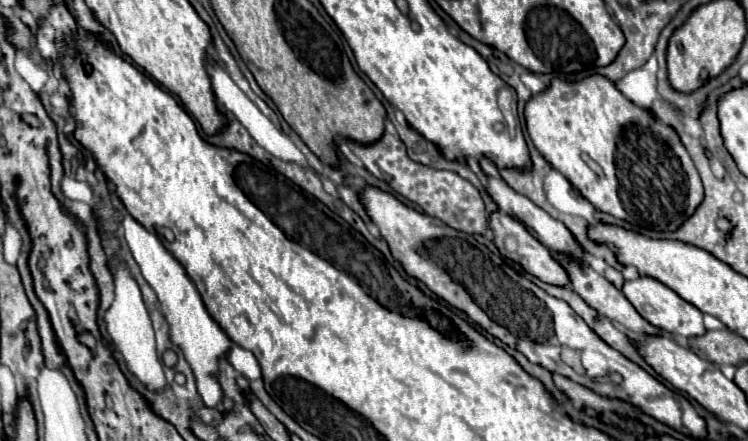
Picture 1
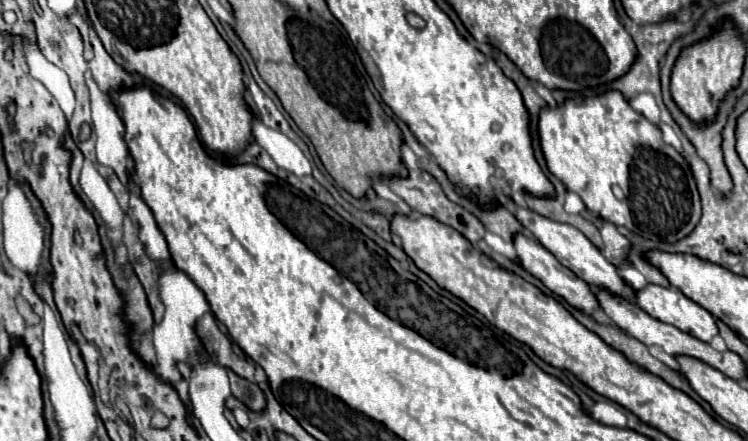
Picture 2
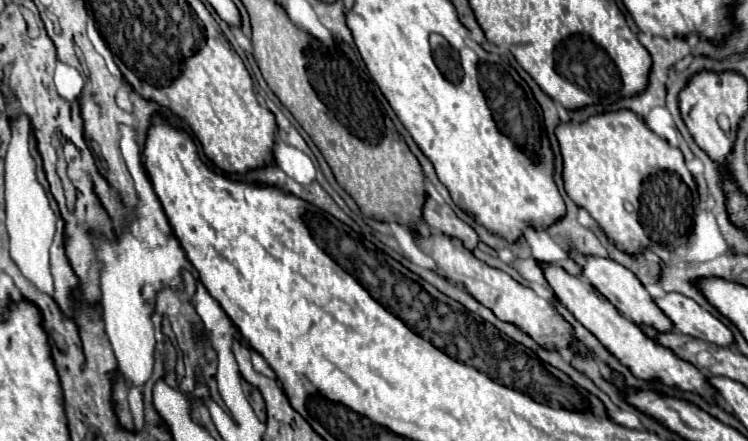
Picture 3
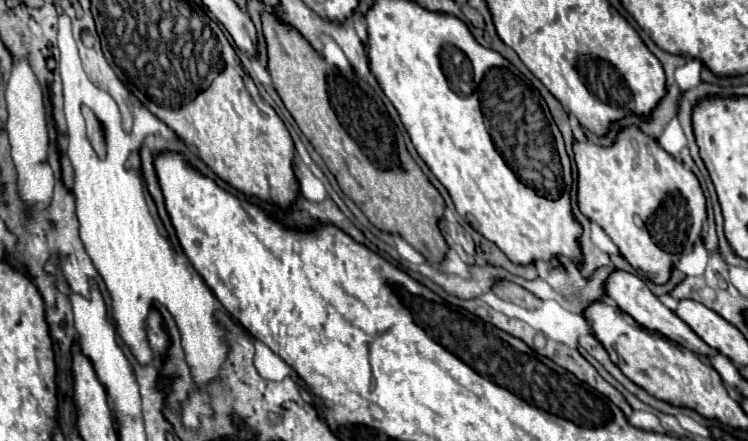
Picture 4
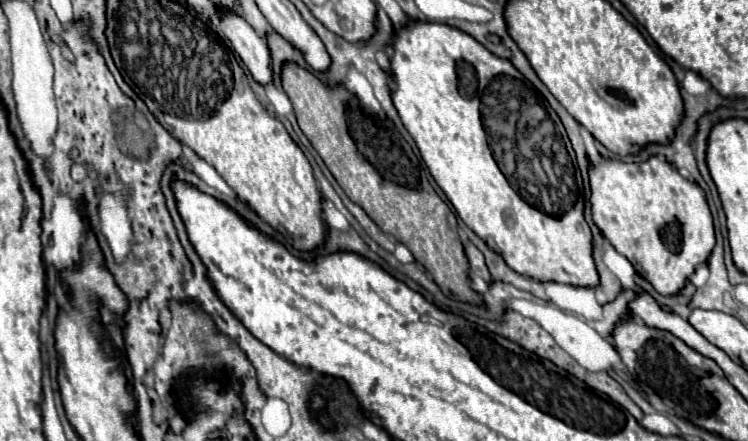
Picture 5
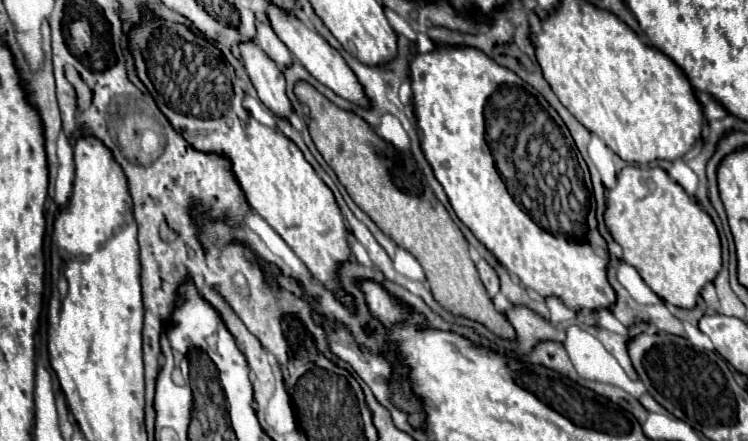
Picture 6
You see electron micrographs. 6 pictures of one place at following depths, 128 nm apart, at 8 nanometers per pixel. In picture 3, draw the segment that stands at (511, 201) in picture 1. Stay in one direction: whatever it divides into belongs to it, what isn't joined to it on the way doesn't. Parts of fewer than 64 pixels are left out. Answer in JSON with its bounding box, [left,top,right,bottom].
[572,256,672,332]

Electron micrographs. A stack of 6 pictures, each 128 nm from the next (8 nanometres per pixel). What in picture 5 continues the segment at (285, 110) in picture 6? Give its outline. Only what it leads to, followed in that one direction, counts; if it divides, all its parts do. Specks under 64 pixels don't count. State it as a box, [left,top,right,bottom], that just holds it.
[214,12,272,84]

